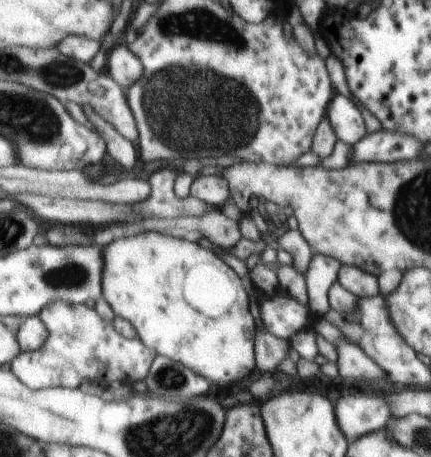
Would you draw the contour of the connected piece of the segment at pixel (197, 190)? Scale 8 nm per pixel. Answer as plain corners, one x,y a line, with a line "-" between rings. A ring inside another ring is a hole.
200,176
194,179
190,187
190,195
210,206
222,207
224,203
232,200
232,189
223,176

